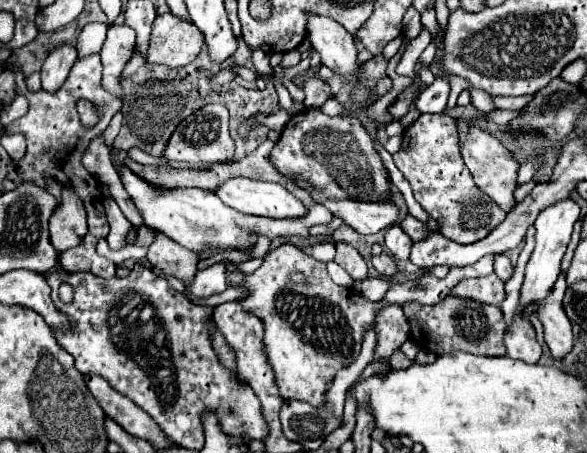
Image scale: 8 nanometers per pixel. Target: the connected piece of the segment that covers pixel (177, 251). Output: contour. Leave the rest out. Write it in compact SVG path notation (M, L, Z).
M157 233L153 245L149 247L147 259L149 259L149 263L153 263L157 267L161 265L161 269L165 273L183 281L183 285L189 285L193 281L193 277L197 273L197 263L199 263L197 253L183 249L179 243L171 241L163 233Z

